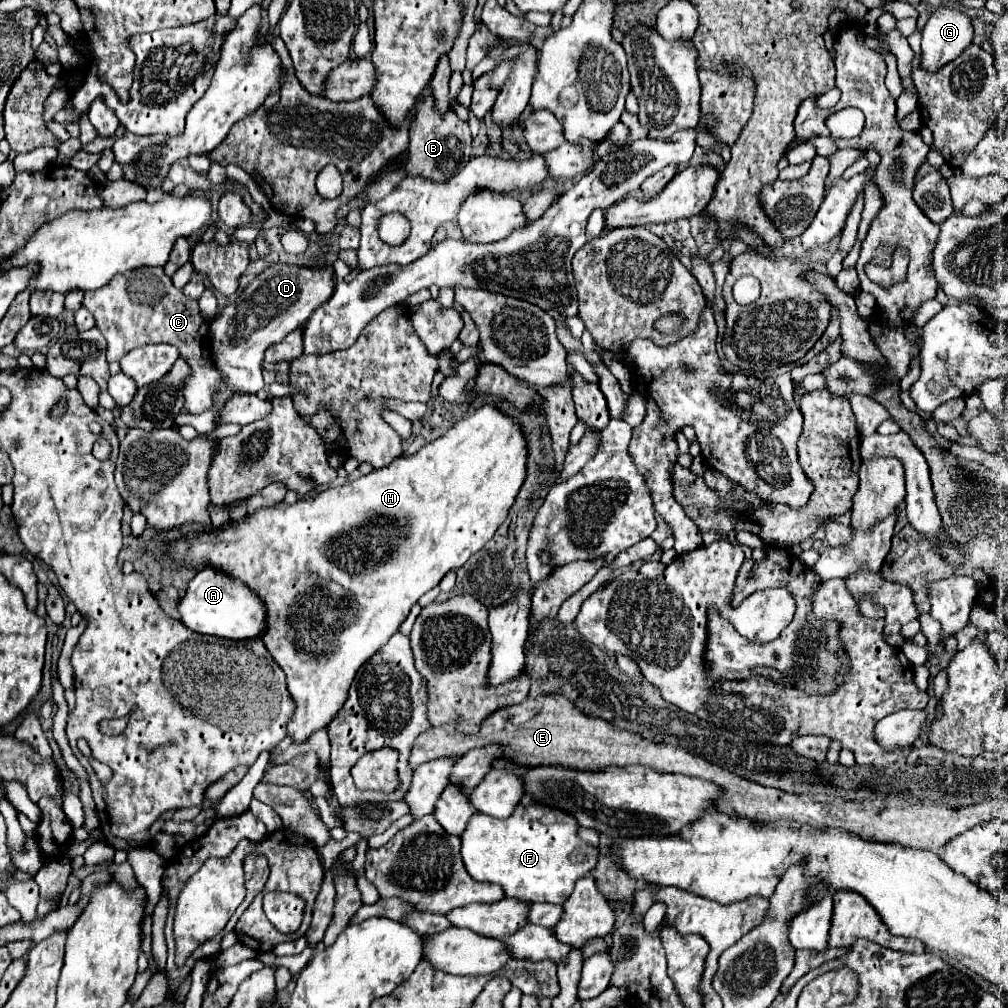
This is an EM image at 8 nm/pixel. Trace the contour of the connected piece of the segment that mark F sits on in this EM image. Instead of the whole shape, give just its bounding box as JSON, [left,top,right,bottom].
[462,804,598,904]

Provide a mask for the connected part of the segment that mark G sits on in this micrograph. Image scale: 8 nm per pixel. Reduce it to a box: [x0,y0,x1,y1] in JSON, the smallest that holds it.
[922,6,972,72]

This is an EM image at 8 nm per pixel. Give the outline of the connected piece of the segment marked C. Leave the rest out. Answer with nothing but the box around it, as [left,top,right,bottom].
[82,274,222,414]

